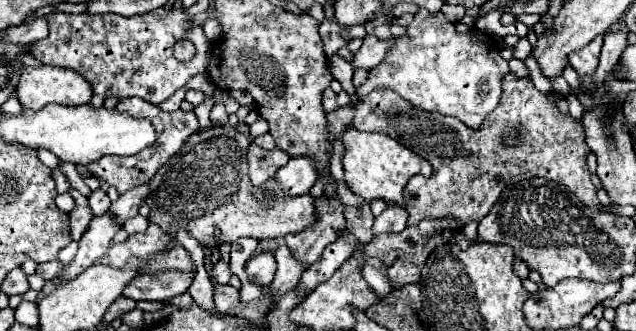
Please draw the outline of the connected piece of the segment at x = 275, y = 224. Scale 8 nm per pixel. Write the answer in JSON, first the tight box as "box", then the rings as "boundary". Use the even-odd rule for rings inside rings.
{"box":[147,125,315,251],"boundary":[[[231,125],[213,127],[201,133],[193,133],[183,147],[157,171],[149,185],[147,205],[149,205],[149,221],[157,223],[169,237],[171,243],[165,247],[167,251],[173,247],[177,229],[189,231],[201,247],[215,247],[221,243],[233,243],[239,237],[253,237],[257,241],[261,239],[275,239],[285,237],[287,233],[299,233],[301,229],[315,223],[315,207],[311,195],[277,195],[277,189],[273,189],[273,179],[267,179],[261,187],[255,187],[249,179],[247,171],[247,149],[249,139],[239,133]],[[215,227],[221,231],[215,239]]]}

